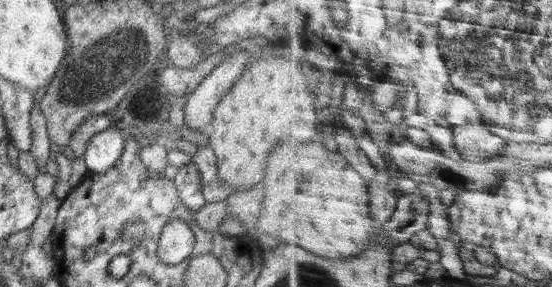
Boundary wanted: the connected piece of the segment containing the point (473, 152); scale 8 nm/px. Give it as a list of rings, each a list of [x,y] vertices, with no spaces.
[[[485,121],[478,124],[453,126],[454,146],[461,154],[461,161],[485,162],[503,156],[509,141],[499,138],[485,128]]]

